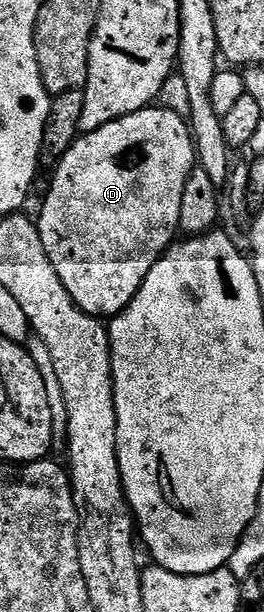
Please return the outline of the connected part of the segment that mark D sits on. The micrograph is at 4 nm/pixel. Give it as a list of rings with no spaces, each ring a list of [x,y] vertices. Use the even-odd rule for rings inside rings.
[[[158,107],[141,108],[138,112],[100,126],[100,130],[92,130],[79,135],[78,139],[74,141],[74,145],[62,155],[61,160],[53,169],[54,177],[50,180],[50,189],[46,192],[42,213],[36,216],[40,238],[44,242],[44,250],[52,262],[52,266],[56,266],[56,274],[60,274],[60,282],[64,282],[64,290],[68,290],[68,294],[72,294],[72,302],[76,302],[76,306],[80,306],[80,310],[84,310],[89,316],[113,318],[120,315],[134,301],[144,278],[148,278],[152,266],[156,266],[158,259],[175,243],[174,235],[179,235],[180,232],[178,223],[180,222],[180,202],[184,198],[184,182],[188,182],[190,171],[196,166],[194,137],[187,117],[183,113],[181,116],[180,113],[173,112],[170,108]]]

